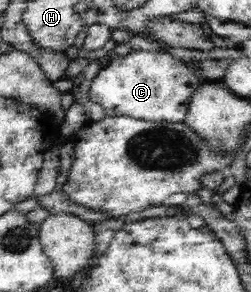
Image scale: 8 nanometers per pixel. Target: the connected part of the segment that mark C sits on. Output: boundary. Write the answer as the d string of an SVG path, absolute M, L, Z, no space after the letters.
M133 50L102 67L93 78L88 92L90 100L101 105L107 116L181 123L186 119L191 94L202 83L203 80L190 71L188 63L167 52Z

